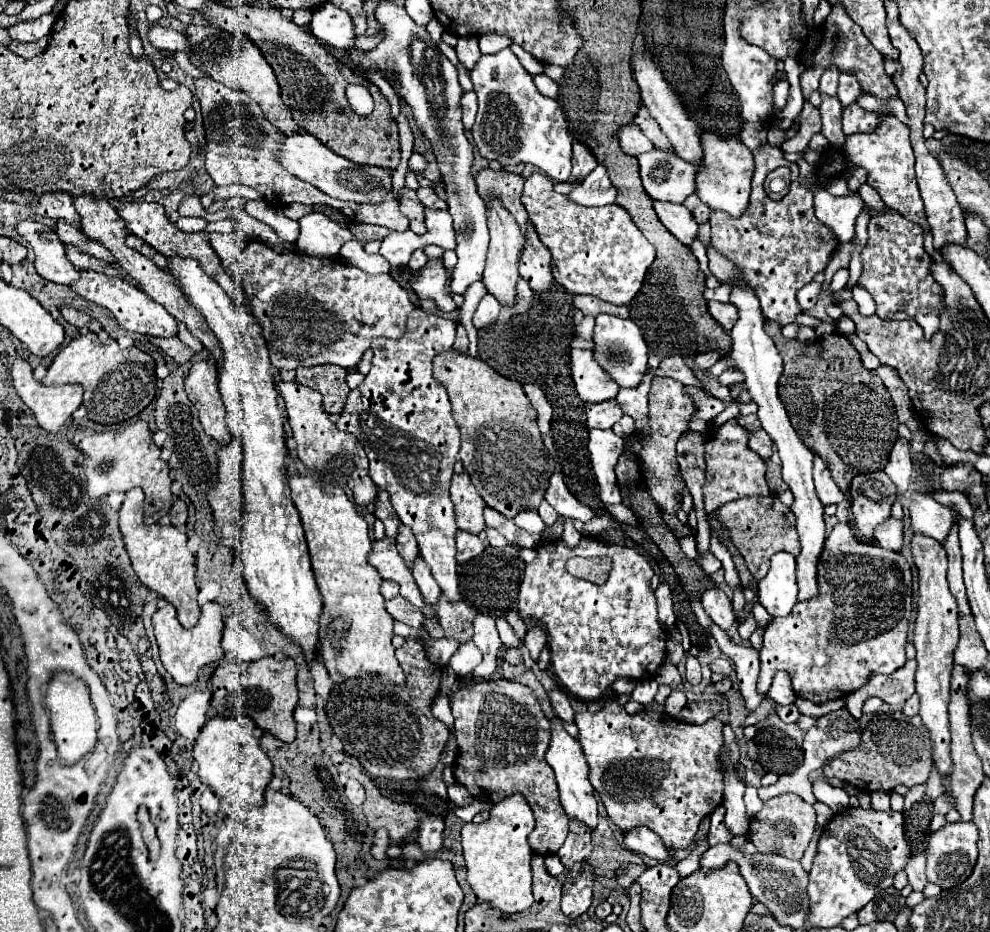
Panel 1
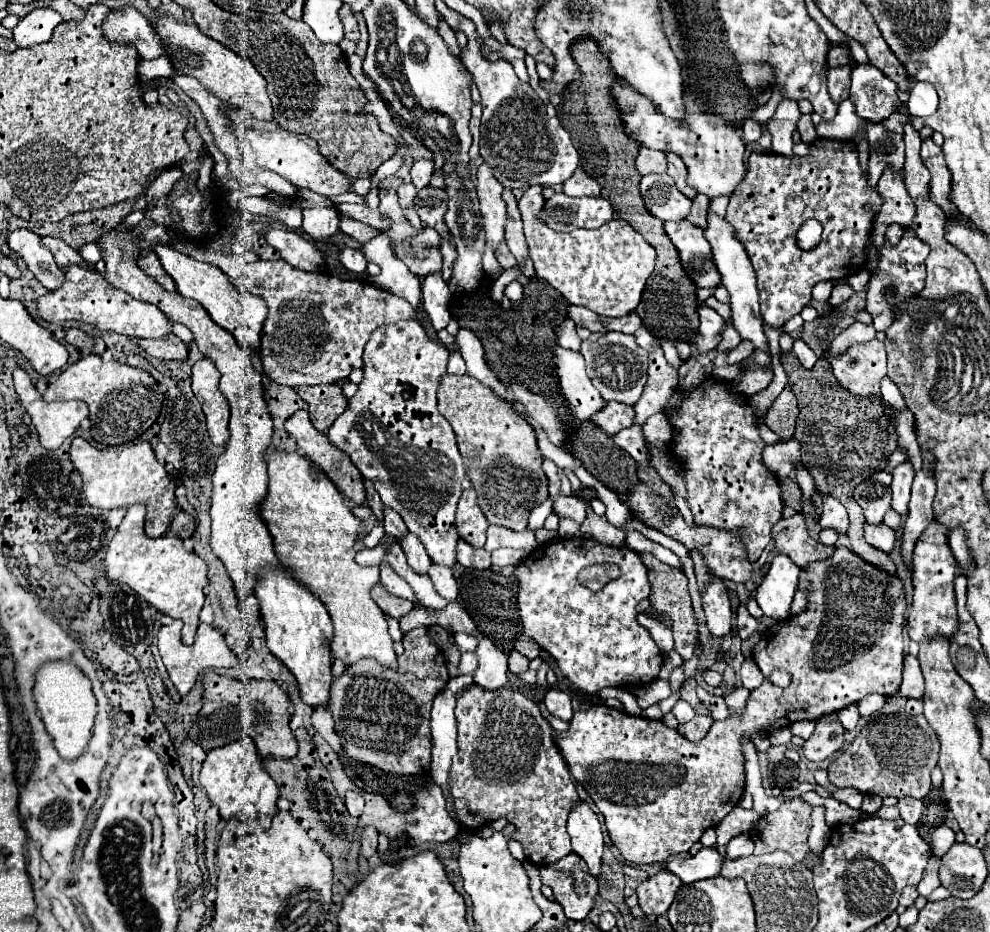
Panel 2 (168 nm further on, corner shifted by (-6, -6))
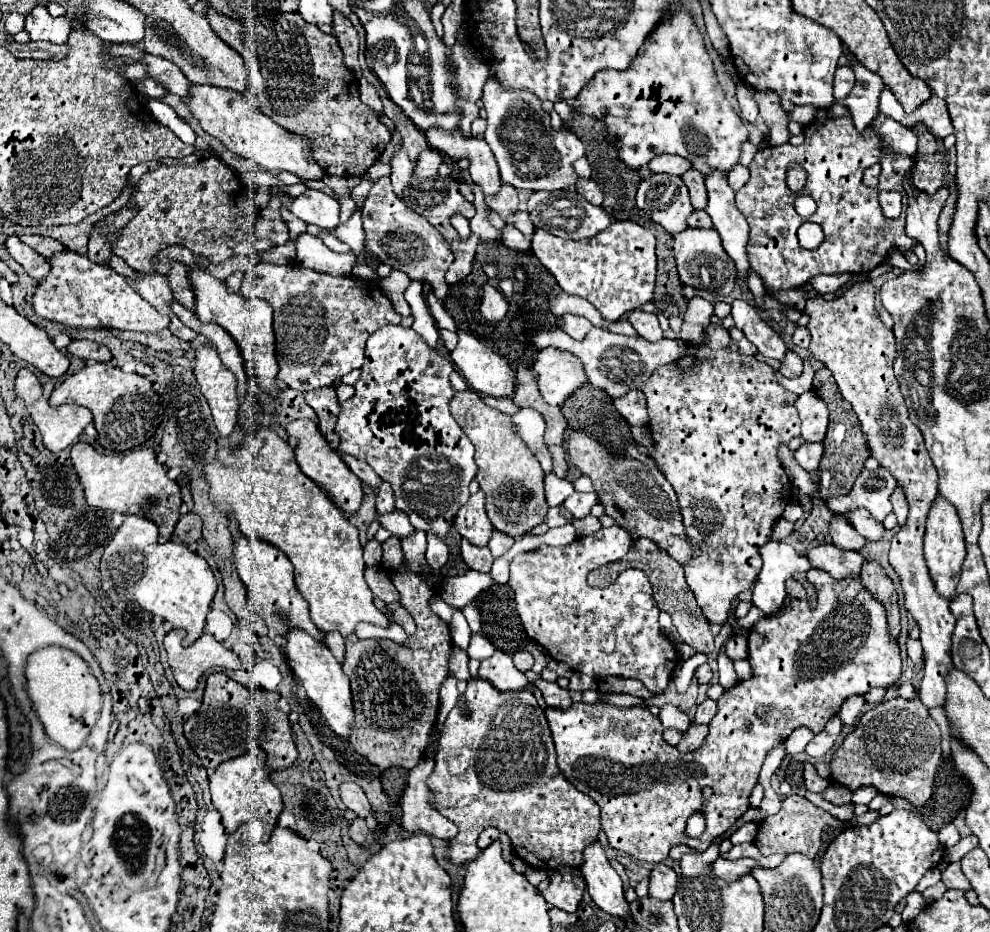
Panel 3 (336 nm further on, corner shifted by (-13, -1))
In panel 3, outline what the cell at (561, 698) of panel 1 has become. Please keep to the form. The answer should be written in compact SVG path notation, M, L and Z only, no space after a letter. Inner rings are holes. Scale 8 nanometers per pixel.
M538 678L538 680L534 682L534 686L542 692L544 702L546 702L548 706L556 706L556 708L562 708L562 710L566 710L566 708L572 706L572 700L570 700L568 690L560 688L556 682L546 682L546 680Z

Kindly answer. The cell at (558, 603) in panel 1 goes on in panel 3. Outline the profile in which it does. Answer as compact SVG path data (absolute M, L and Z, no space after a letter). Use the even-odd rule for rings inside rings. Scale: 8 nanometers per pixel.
M600 528L598 532L576 538L572 544L564 548L538 546L530 552L518 554L510 562L510 580L508 586L514 592L518 618L528 634L528 638L540 646L544 646L550 658L558 662L566 662L572 670L602 678L602 676L618 676L618 678L638 678L652 694L662 694L672 678L674 668L680 658L676 654L674 644L666 638L666 634L658 626L658 606L652 598L652 586L648 578L640 570L626 570L624 576L618 576L614 584L606 588L592 588L586 584L586 576L592 568L604 566L612 560L620 560L632 546L632 538L624 528Z

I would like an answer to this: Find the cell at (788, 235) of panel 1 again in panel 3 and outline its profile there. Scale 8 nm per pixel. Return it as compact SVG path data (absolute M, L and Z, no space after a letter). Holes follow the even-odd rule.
M852 118L810 122L802 132L804 144L800 146L782 144L758 150L748 166L750 180L736 192L736 206L750 226L746 246L748 262L750 268L760 274L764 284L770 290L788 290L806 284L816 274L870 272L890 256L890 250L898 250L904 256L912 252L916 240L908 238L904 232L906 214L902 212L900 218L886 220L878 204L878 192L896 190L906 198L904 178L908 178L914 160L904 158L904 154L884 154L884 146L880 146L880 138L872 134L872 128L868 126L864 136L864 132L854 128ZM790 162L804 166L808 182L802 194L812 196L818 204L818 210L808 220L822 226L824 242L814 250L804 250L796 238L796 230L804 224L804 218L794 210L794 200L800 194L790 192L786 186L786 170ZM872 164L882 166L878 188L866 188L862 184L862 172Z

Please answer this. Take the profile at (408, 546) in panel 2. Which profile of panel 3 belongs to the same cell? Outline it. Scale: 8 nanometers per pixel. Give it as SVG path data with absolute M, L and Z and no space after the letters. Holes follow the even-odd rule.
M394 510L392 514L376 514L376 520L382 524L382 528L390 530L394 536L398 538L404 538L404 536L410 536L414 532L410 520L406 518L404 512L400 510Z

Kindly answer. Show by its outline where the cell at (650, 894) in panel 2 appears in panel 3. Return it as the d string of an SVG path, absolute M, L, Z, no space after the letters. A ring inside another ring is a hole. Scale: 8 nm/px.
M656 864L650 872L650 896L658 900L672 900L676 892L676 882L678 874L666 866L666 864Z

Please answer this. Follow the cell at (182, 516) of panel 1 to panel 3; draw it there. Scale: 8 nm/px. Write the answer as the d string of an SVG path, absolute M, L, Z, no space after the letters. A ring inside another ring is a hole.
M188 512L188 514L180 516L180 520L178 520L178 524L176 524L176 530L174 530L174 536L176 536L182 544L190 546L190 544L194 544L194 542L200 538L200 530L202 530L202 520L200 520L200 516Z

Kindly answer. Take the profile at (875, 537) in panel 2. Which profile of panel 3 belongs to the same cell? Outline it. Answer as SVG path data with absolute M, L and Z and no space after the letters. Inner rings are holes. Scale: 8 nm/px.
M856 508L856 510L848 510L844 514L840 514L842 518L848 518L848 524L852 524L858 534L862 534L866 540L880 540L884 534L884 526L880 522L876 522L868 510L864 508Z

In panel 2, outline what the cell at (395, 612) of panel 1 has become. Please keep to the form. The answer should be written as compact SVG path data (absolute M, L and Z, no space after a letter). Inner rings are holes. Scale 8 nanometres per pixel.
M375 585L371 589L371 597L373 601L381 607L381 611L393 619L399 619L403 615L407 615L411 609L413 609L413 601L409 599L401 599L401 597L395 597L395 595L389 595L381 585Z

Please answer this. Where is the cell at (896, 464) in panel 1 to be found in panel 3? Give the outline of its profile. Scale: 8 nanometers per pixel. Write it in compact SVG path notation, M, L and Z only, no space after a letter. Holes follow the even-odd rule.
M896 488L890 496L890 502L892 502L892 512L896 514L896 520L898 520L898 526L904 526L906 518L908 518L908 502L904 498L904 492L900 488Z

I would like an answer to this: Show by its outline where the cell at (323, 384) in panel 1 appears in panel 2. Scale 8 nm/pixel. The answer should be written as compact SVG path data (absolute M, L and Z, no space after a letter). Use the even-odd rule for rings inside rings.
M325 383L325 385L313 385L313 387L305 385L305 387L297 387L297 393L309 405L311 421L321 433L327 433L333 421L349 405L339 383Z

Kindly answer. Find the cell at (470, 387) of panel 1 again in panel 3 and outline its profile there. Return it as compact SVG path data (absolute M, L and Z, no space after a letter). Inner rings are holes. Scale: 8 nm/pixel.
M472 390L456 392L454 398L450 400L450 412L476 448L474 454L474 460L478 464L476 480L486 494L486 514L494 530L500 530L516 538L524 536L534 526L542 524L548 512L542 486L544 470L540 468L532 452L526 448L522 438L512 430L510 416L500 414L498 410L486 406L480 394Z

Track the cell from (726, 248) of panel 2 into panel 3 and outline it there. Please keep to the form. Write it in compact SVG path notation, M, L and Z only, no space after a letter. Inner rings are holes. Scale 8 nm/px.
M712 172L704 176L706 190L708 190L708 208L714 228L718 230L722 238L722 246L726 254L736 262L738 268L738 280L742 282L746 290L746 272L750 270L748 258L746 258L746 242L748 242L748 222L738 212L734 204L734 190L728 186L726 174Z

